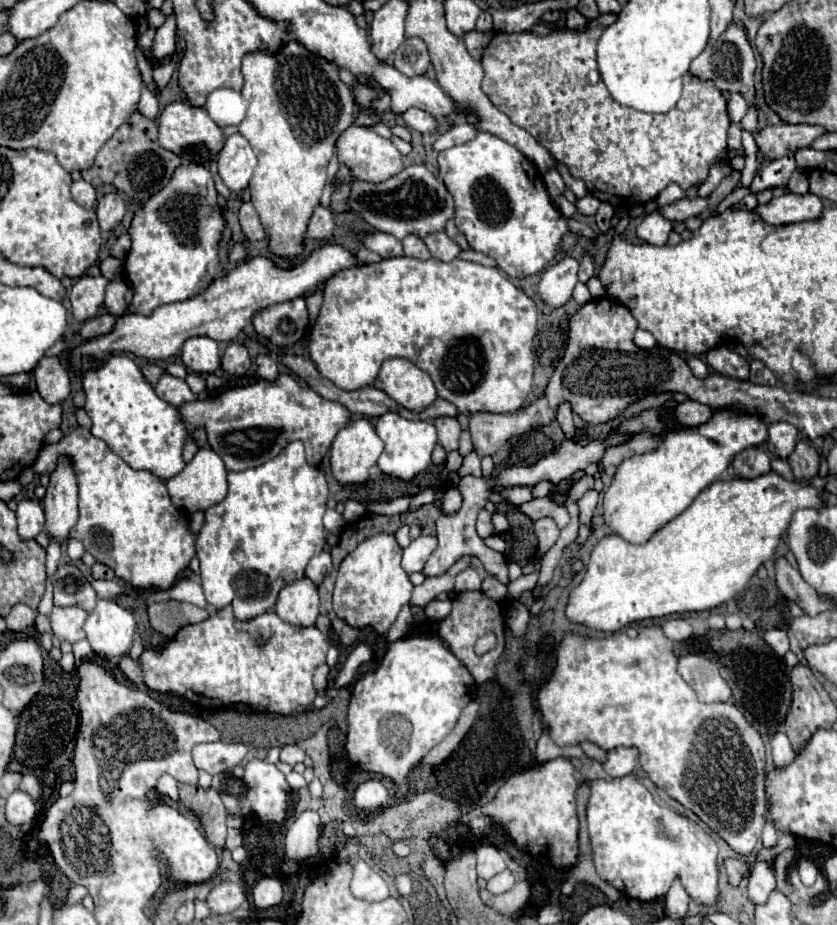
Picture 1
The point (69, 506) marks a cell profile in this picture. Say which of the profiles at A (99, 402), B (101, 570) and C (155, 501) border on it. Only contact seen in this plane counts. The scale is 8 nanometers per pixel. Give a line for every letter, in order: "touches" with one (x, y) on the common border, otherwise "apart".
A: apart
B: apart
C: touches (77, 488)

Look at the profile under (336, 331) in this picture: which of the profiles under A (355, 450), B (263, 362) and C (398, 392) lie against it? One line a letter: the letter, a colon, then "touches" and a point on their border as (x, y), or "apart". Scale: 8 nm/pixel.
A: apart
B: apart
C: touches (412, 363)

